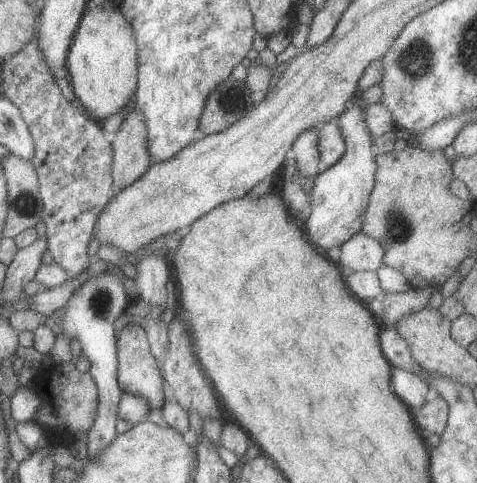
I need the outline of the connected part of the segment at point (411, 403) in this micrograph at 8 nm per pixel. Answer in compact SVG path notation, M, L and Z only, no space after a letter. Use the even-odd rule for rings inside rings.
M397 367L392 368L391 386L396 395L407 405L411 412L420 409L426 403L428 384L418 375L404 371Z

